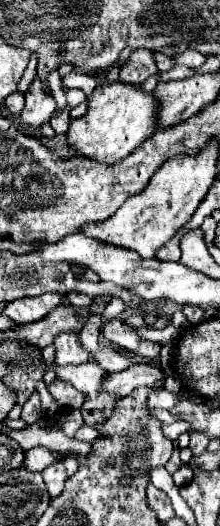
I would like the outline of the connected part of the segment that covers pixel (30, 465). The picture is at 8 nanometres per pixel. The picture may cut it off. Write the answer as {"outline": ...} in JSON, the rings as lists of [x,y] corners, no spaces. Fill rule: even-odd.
{"outline":[[[34,447],[34,449],[26,451],[26,459],[24,459],[22,467],[26,467],[28,471],[42,471],[52,461],[54,461],[54,453],[50,453],[46,447]]]}

